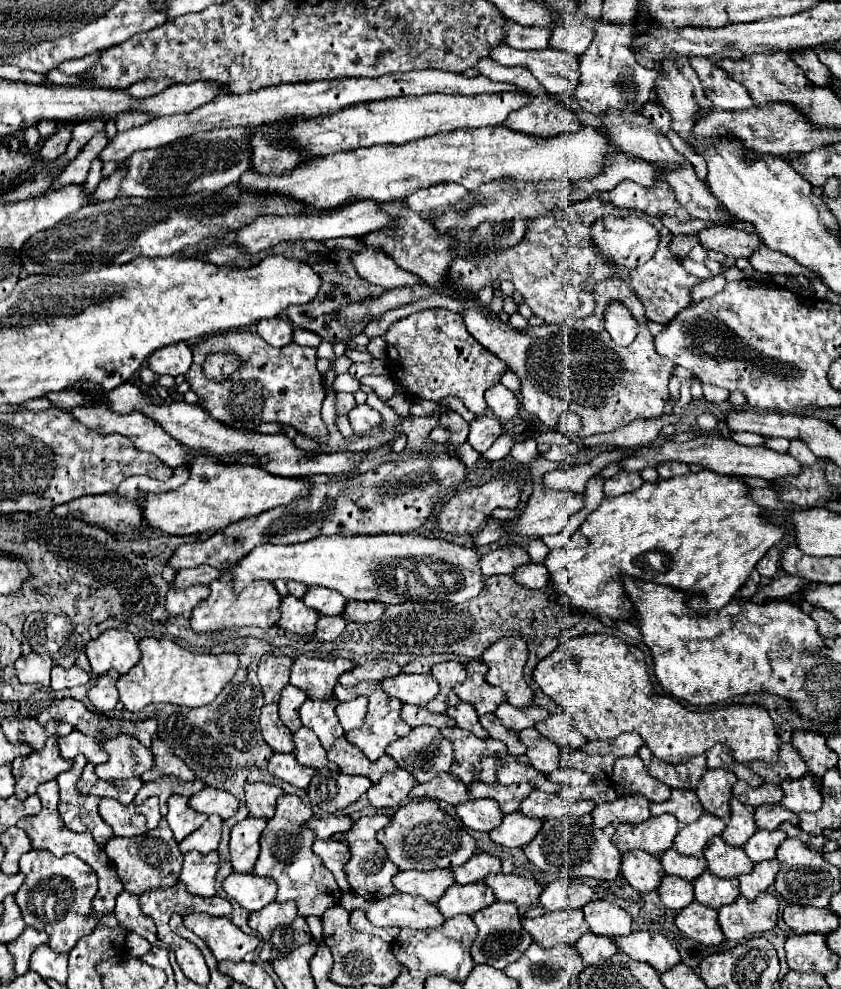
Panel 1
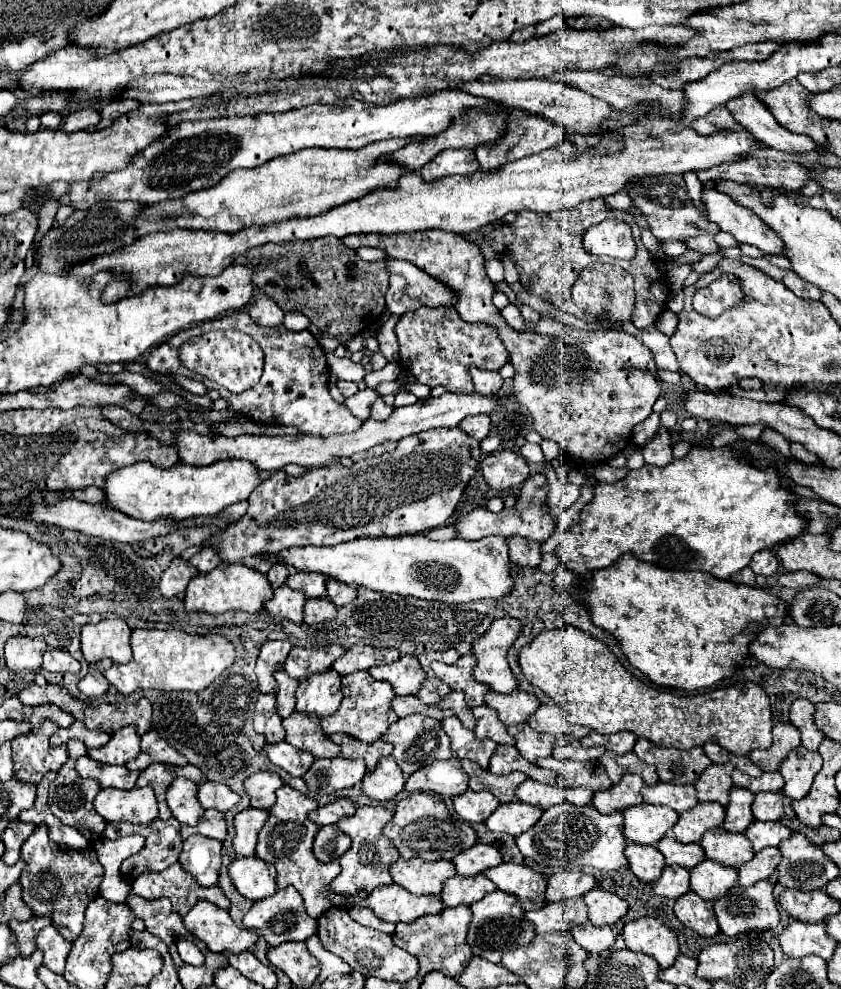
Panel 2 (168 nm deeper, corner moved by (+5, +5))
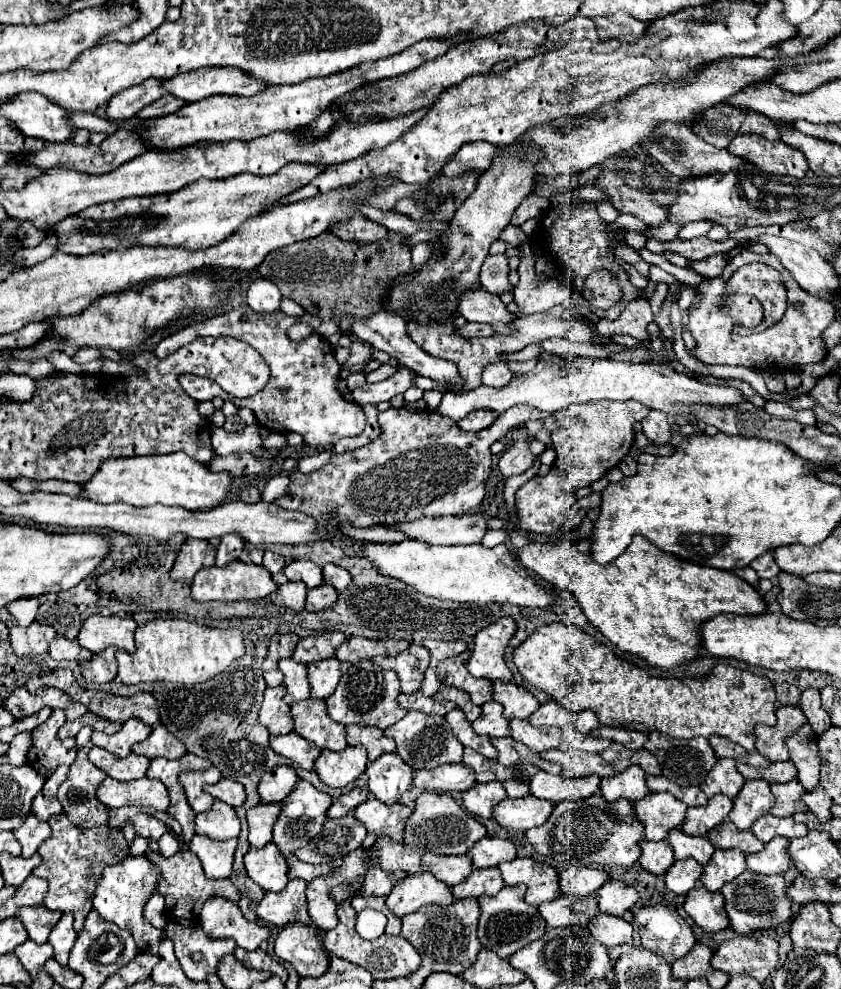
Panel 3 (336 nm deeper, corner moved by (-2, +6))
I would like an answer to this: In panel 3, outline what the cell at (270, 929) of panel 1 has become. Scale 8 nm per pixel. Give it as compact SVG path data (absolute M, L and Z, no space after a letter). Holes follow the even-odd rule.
M292 879L278 893L266 893L260 905L256 907L256 917L282 929L288 923L304 923L314 925L306 911L306 881Z

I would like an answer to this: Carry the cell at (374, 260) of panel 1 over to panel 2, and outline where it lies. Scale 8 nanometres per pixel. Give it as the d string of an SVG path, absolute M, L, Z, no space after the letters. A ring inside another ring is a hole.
M405 260L387 262L391 272L387 310L391 314L405 314L421 306L453 308L457 304L457 294L427 272L421 272L421 268L405 264Z

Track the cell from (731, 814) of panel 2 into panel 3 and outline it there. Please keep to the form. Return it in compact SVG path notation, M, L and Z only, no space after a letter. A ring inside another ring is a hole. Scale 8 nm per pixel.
M762 779L746 781L742 791L734 797L734 807L728 813L728 819L738 829L750 829L754 819L760 815L766 815L774 803L774 795L770 791L770 785Z

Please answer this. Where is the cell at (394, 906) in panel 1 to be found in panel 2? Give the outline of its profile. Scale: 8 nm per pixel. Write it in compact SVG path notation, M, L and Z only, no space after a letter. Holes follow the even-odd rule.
M399 884L377 888L373 894L369 894L365 900L349 898L347 906L353 904L365 904L367 908L373 908L373 912L385 920L385 922L411 922L425 914L439 914L443 910L443 902L439 896L417 896L409 890L401 888Z

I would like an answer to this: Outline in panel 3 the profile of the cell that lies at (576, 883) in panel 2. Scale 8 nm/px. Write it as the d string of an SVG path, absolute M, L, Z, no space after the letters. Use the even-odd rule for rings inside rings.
M570 867L560 873L560 887L568 895L588 897L596 893L608 879L604 869L588 869L588 867Z

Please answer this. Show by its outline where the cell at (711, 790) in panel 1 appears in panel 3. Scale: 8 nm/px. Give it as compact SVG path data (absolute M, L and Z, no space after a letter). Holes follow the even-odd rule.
M718 759L718 763L708 773L708 779L702 783L702 791L706 797L714 797L718 793L734 799L744 785L744 777L736 769L734 759Z

